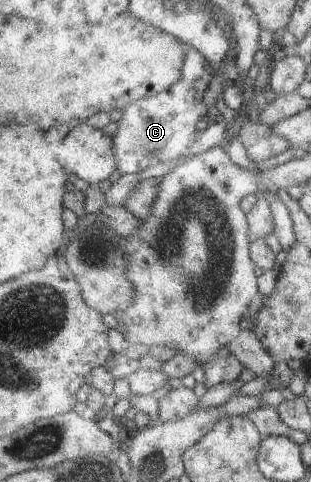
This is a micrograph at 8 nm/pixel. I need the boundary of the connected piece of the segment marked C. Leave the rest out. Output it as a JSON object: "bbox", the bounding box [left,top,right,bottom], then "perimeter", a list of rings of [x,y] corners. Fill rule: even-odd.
{"bbox":[113,41,263,174],"perimeter":[[[180,41],[187,51],[183,79],[167,92],[152,96],[152,99],[144,98],[139,102],[134,102],[125,109],[122,118],[117,122],[117,132],[113,140],[118,173],[137,174],[156,163],[176,159],[182,155],[196,156],[216,146],[224,146],[231,160],[246,171],[257,174],[262,172],[263,166],[251,158],[239,137],[229,135],[227,125],[215,123],[201,134],[196,133],[196,123],[204,115],[209,115],[209,107],[205,104],[204,96],[208,91],[209,83],[213,80],[213,73],[210,73],[206,66],[209,62],[202,53],[190,44]]]}

